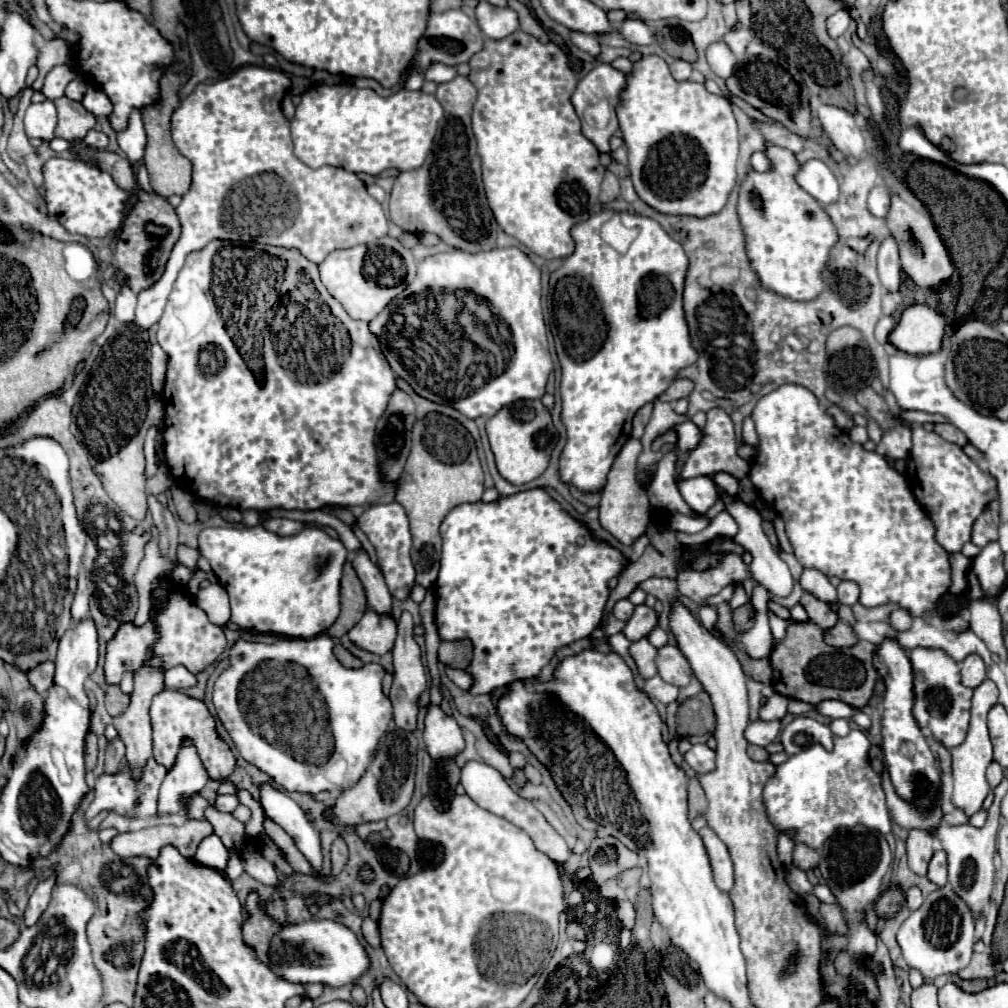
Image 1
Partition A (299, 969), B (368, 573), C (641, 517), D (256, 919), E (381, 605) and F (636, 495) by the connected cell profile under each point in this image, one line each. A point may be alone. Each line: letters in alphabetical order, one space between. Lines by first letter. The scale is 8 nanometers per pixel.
A
B E
C F
D

